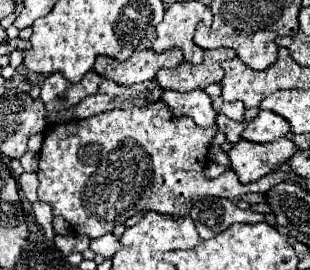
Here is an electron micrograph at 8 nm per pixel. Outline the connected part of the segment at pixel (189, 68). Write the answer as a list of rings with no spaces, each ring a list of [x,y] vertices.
[[[212,49],[204,53],[204,61],[200,65],[182,63],[176,69],[162,69],[156,77],[156,83],[162,89],[174,89],[174,91],[194,91],[194,89],[206,89],[212,83],[220,83],[224,77],[224,69],[220,67],[222,61],[234,59],[236,53],[232,49]]]

